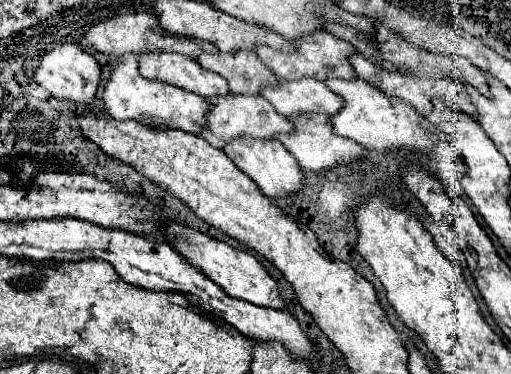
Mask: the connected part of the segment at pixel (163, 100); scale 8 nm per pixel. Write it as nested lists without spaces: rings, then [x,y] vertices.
[[[123,55],[119,59],[119,65],[113,69],[111,79],[105,87],[103,99],[105,99],[109,115],[115,121],[133,119],[133,121],[143,121],[143,125],[149,125],[155,129],[181,129],[195,135],[203,135],[203,131],[207,129],[207,115],[213,107],[213,103],[203,99],[201,95],[189,93],[185,89],[161,83],[161,81],[145,79],[139,73],[135,55]]]

